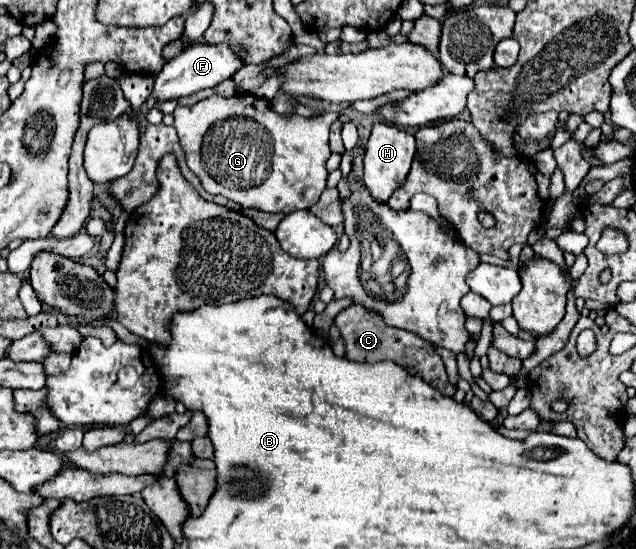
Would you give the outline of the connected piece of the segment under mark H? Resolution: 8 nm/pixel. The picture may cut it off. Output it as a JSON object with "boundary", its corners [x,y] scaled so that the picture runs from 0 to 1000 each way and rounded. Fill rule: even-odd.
{"boundary":[[[596,219],[583,233],[583,248],[574,273],[574,339],[586,350],[590,364],[608,368],[621,342],[637,328],[646,291],[653,281],[653,251],[624,226],[615,226],[608,219]]]}

